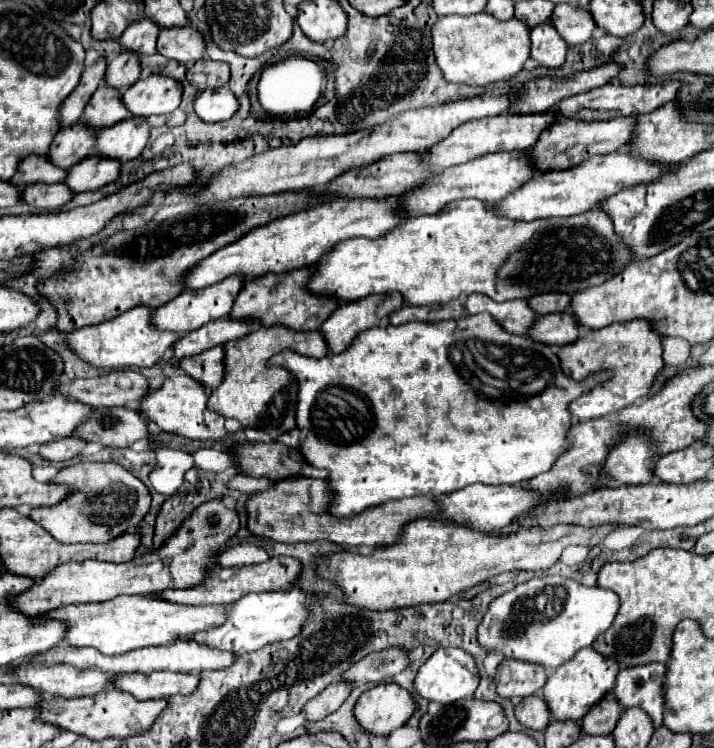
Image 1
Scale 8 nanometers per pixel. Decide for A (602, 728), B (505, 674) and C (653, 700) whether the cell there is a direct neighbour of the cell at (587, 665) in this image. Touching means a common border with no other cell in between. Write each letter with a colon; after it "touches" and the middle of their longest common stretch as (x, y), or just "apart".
A: touches (595, 704)
B: touches (545, 682)
C: touches (614, 681)

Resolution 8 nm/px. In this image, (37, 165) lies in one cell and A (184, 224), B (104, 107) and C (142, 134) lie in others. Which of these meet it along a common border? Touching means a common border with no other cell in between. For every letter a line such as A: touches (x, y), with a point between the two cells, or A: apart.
A: apart
B: apart
C: apart

